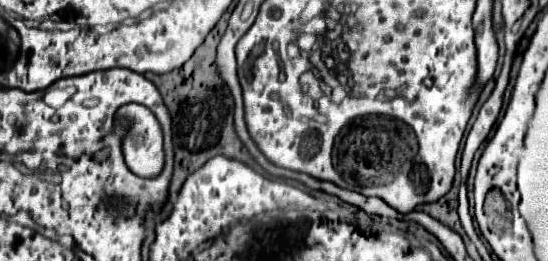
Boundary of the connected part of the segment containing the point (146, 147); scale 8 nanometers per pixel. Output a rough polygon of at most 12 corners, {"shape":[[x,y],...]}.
{"shape":[[147,107],[119,109],[129,115],[123,155],[139,177],[161,173],[163,133]]}

